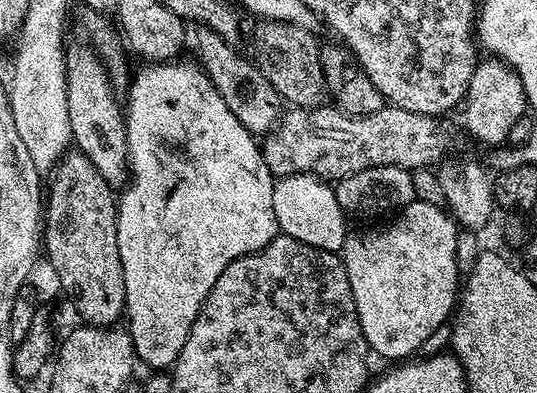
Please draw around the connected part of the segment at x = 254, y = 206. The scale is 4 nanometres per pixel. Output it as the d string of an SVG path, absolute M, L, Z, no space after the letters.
M153 61L148 65L132 72L127 88L129 104L123 107L125 117L125 133L127 149L127 182L120 188L117 199L117 244L119 245L119 261L123 269L123 285L125 286L124 318L129 318L127 330L133 338L133 349L138 360L141 359L149 369L169 369L176 363L183 349L183 341L187 341L187 333L191 333L191 325L203 305L203 301L211 293L219 273L244 255L255 253L266 247L279 233L275 217L275 206L272 200L275 177L267 169L265 158L261 155L258 140L241 124L239 117L227 109L227 101L219 97L213 82L205 75L196 62L181 63L182 61Z

